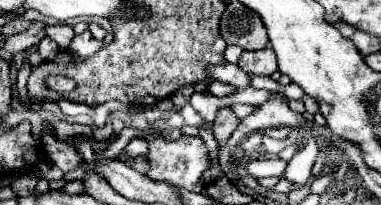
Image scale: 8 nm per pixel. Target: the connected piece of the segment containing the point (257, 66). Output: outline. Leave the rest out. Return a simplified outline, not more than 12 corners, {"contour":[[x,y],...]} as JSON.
{"contour":[[270,47],[244,51],[238,67],[248,75],[272,75],[278,69]]}

